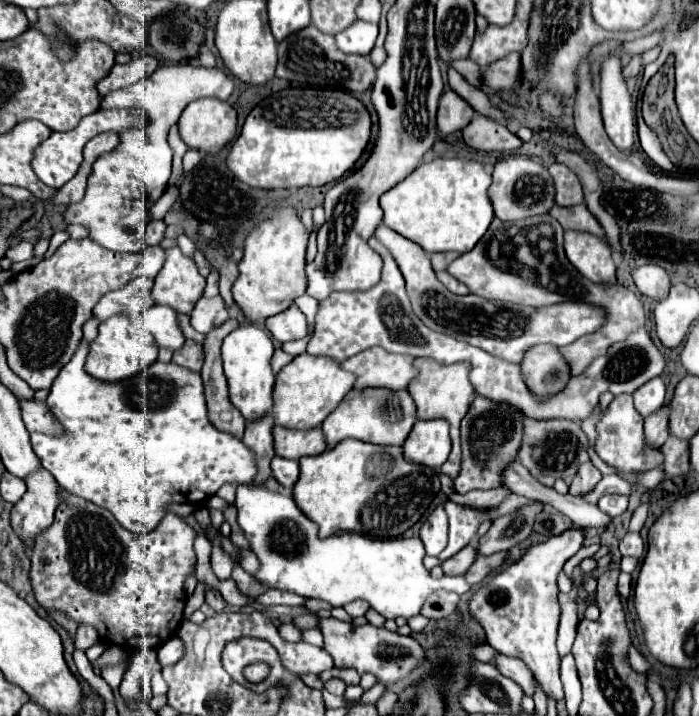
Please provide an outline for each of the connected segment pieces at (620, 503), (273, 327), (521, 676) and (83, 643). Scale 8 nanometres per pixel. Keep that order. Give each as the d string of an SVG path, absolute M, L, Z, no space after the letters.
M603 495L597 505L599 505L599 509L603 513L617 517L617 515L621 515L627 509L627 501L629 499L625 495Z
M291 305L287 311L269 317L267 329L279 343L285 343L285 341L295 341L305 337L307 321L305 321L305 315L295 305Z
M495 653L493 665L497 665L501 675L513 679L519 687L523 687L523 691L527 695L533 695L533 675L521 659L515 659L515 657L509 657L509 655L503 655L503 653Z
M79 625L77 633L75 633L75 649L79 651L87 651L89 647L93 647L95 643L99 643L97 631L89 625Z

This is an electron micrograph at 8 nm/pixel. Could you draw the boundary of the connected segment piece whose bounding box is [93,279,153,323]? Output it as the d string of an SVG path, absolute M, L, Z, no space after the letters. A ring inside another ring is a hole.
M133 279L131 283L127 283L127 289L117 289L105 295L93 309L93 315L99 323L117 313L125 313L133 319L137 313L153 305L151 285L153 279Z

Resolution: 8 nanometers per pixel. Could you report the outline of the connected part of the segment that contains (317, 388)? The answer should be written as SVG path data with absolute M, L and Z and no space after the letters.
M309 353L297 355L289 365L285 365L275 379L273 391L273 417L275 425L287 429L315 429L325 417L341 403L341 399L353 389L355 375L343 371L341 365L331 357L313 357Z

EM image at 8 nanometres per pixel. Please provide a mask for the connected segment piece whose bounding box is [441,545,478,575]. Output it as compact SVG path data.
M467 545L466 547L463 547L463 551L455 553L451 559L443 561L441 567L443 567L445 575L463 575L463 573L468 571L469 567L474 563L477 555L476 548Z

